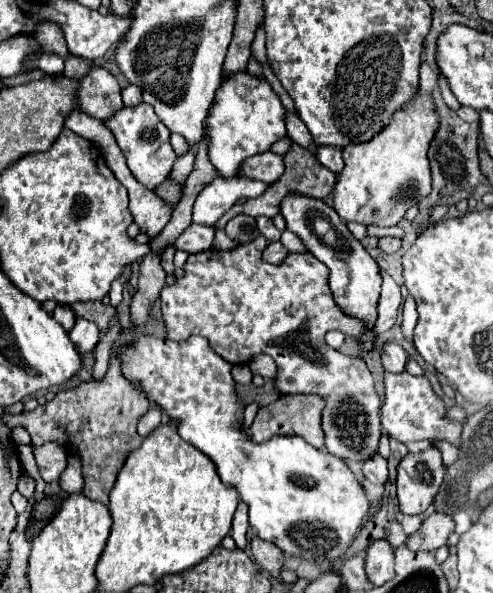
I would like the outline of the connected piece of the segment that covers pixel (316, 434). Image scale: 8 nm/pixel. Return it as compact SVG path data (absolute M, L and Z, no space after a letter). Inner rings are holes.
M310 394L280 396L276 402L258 410L258 416L250 426L250 434L254 436L256 442L268 440L274 434L296 434L296 436L302 436L314 448L322 450L324 448L324 432L322 432L322 408L324 406L326 406L326 400L322 400L322 396L310 396Z

